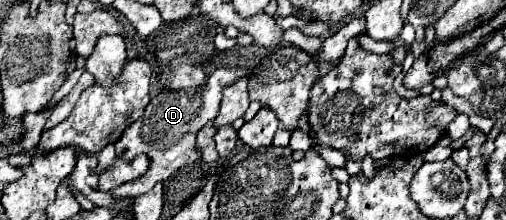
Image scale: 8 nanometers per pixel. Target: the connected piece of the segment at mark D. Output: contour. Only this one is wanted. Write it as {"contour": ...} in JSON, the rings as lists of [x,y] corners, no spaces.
{"contour":[[[230,66],[230,68],[216,68],[214,72],[206,74],[206,82],[196,88],[188,90],[164,90],[158,96],[154,96],[140,120],[130,124],[120,140],[116,142],[116,154],[124,160],[132,160],[136,154],[148,154],[152,164],[140,180],[134,184],[124,184],[116,188],[116,192],[110,192],[112,196],[128,196],[136,198],[140,194],[146,194],[148,190],[154,188],[154,184],[166,180],[172,172],[182,168],[184,164],[196,162],[200,156],[200,150],[196,150],[196,132],[210,120],[216,118],[220,100],[222,100],[222,90],[234,82],[238,82],[242,76],[246,76],[244,66]]]}

